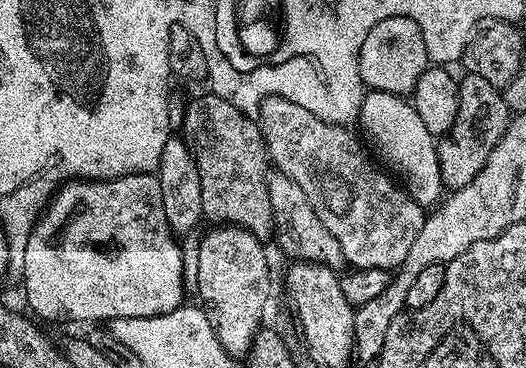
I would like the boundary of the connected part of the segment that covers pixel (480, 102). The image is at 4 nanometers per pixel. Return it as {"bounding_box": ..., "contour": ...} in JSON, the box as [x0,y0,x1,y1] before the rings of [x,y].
{"bounding_box":[436,73,510,191],"contour":[[[465,73],[463,77],[459,79],[460,99],[454,128],[450,128],[450,132],[439,139],[436,148],[438,168],[449,191],[466,188],[466,184],[470,184],[470,180],[482,172],[482,164],[490,160],[494,144],[502,140],[510,121],[510,111],[504,102],[503,93],[494,84],[490,84],[490,80],[482,80],[482,76],[470,73]]]}

